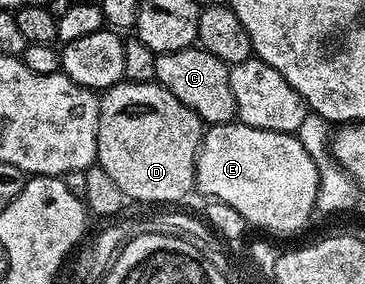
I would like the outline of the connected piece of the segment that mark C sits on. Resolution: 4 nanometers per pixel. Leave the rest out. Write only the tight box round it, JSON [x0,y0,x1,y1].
[154,44,236,126]

